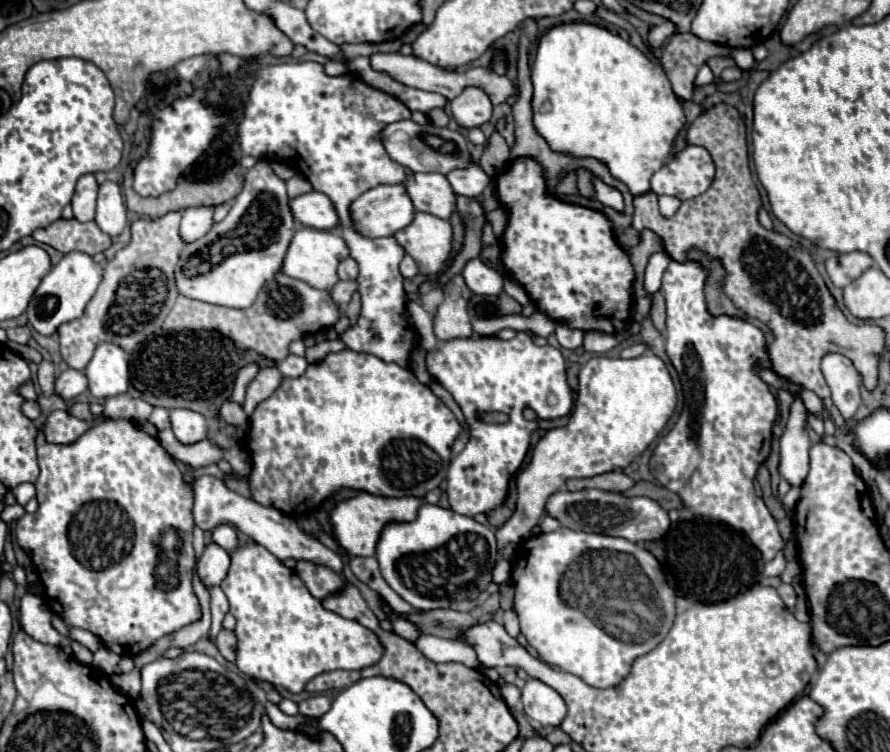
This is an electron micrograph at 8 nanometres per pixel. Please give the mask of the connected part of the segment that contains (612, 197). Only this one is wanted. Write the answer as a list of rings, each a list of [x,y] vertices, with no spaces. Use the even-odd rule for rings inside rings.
[[[593,176],[593,188],[595,188],[595,198],[601,200],[605,206],[613,206],[613,208],[623,208],[623,198],[617,190],[605,186],[601,180],[597,180]]]

